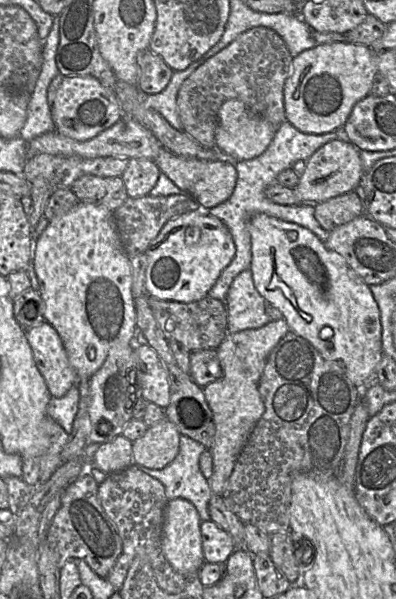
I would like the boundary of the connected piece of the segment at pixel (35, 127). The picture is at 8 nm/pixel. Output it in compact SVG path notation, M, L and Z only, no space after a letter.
M54 16L51 30L43 41L43 64L38 80L30 93L28 115L20 136L26 142L56 130L47 99L47 90L52 79L58 75L56 50L59 43L59 17Z

